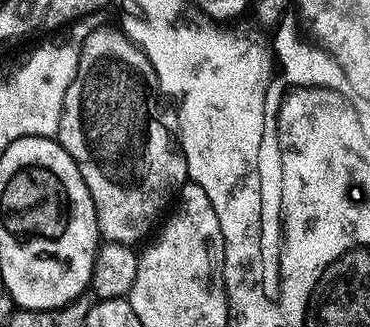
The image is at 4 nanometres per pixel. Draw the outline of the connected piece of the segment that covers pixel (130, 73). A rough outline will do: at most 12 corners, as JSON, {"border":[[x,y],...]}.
{"border":[[84,38],[54,134],[101,239],[135,247],[189,181],[152,65]]}

